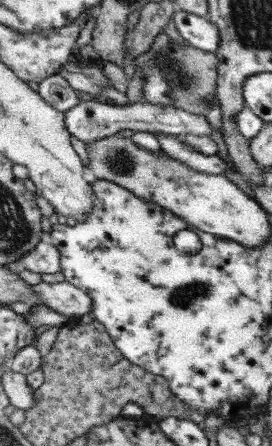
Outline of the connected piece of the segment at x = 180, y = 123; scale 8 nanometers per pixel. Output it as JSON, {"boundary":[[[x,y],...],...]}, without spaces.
{"boundary":[[[92,99],[81,101],[69,111],[64,112],[64,122],[70,135],[74,135],[85,144],[98,139],[117,134],[123,129],[131,129],[134,132],[151,132],[179,135],[195,134],[208,135],[212,132],[212,127],[205,120],[205,115],[195,115],[177,106],[155,105],[147,101],[129,104],[126,106],[107,102],[106,100]]]}

